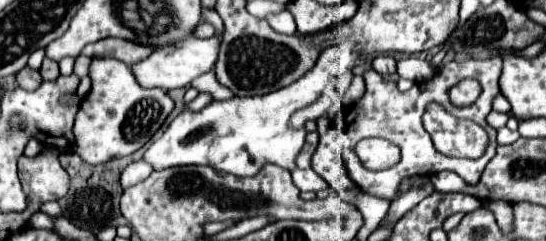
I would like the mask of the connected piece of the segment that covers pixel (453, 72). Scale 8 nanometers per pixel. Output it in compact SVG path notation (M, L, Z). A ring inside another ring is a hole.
M492 55L488 59L464 59L464 61L450 61L442 67L442 71L438 75L434 75L430 81L422 81L422 83L414 83L412 89L408 89L406 93L398 91L396 81L384 81L384 77L380 73L376 73L374 69L364 73L364 85L366 91L360 97L358 103L354 103L352 111L350 111L350 121L348 121L348 129L346 133L350 135L350 149L364 137L382 137L392 141L394 145L400 147L402 151L402 159L398 165L394 165L388 171L368 171L356 157L356 153L350 151L346 167L350 173L350 179L368 195L374 197L382 197L392 201L398 193L400 183L404 181L404 177L412 177L412 175L434 175L438 171L454 171L458 173L468 185L476 185L480 181L480 175L486 167L486 163L496 155L496 129L492 129L486 123L486 115L492 109L492 99L500 93L500 85L498 85L498 77L502 73L502 57L500 55ZM462 79L476 79L482 85L482 95L478 97L478 101L470 107L454 107L448 99L448 91L452 85L456 85ZM428 103L440 103L446 111L450 111L450 115L454 117L462 117L462 119L470 119L478 125L482 125L488 135L490 135L490 145L486 149L486 153L480 159L452 159L452 157L444 157L442 153L438 153L432 145L432 139L428 135L428 131L422 125L422 115L428 107Z

